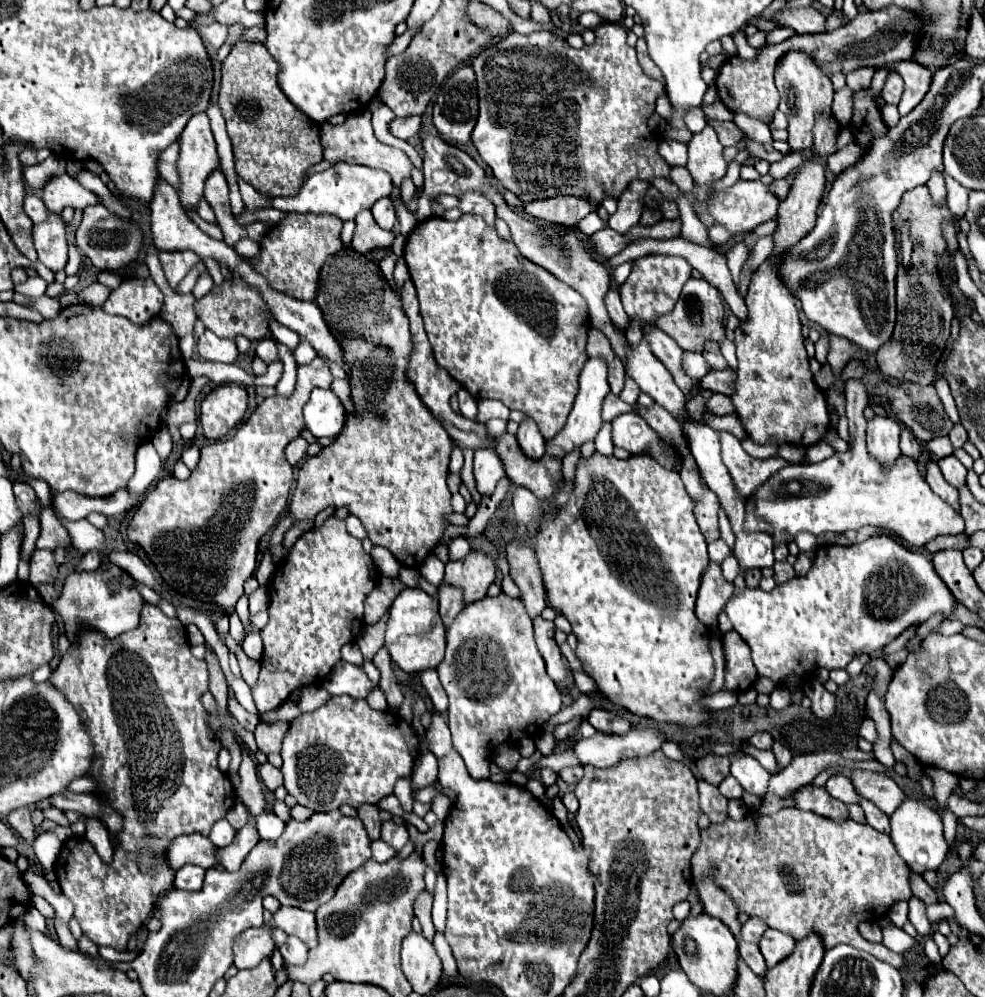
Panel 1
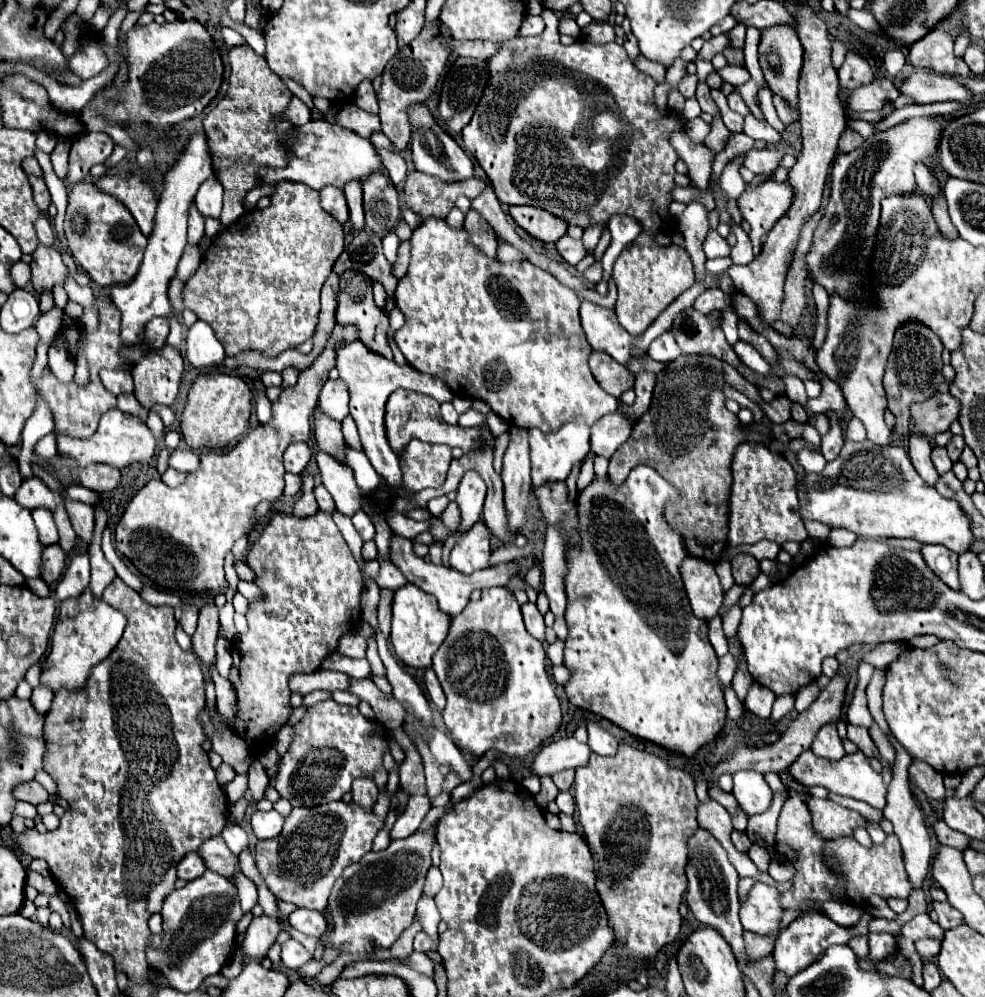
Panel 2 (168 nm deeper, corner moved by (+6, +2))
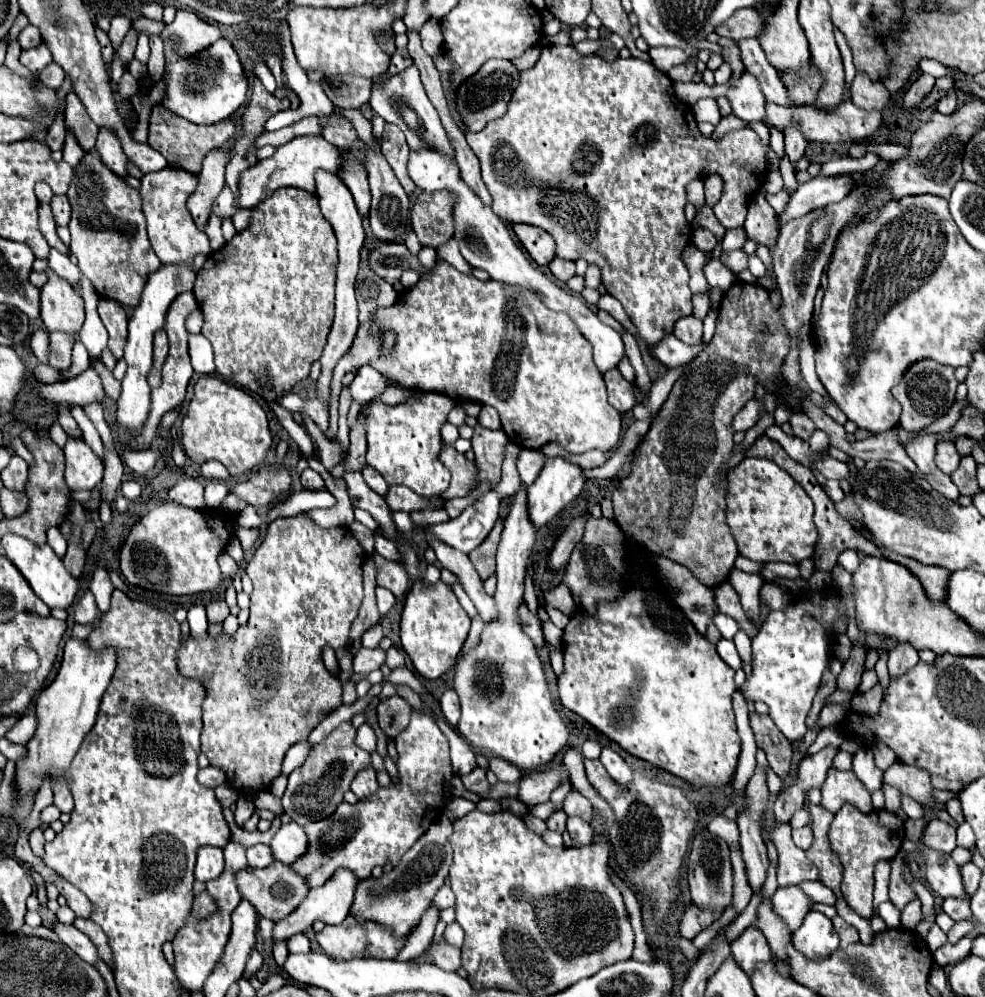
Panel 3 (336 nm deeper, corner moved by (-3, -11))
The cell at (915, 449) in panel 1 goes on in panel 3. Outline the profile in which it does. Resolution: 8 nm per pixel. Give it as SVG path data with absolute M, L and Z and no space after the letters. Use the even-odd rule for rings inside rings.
M931 359L919 361L913 367L909 367L909 371L901 379L901 383L897 387L893 387L893 397L903 407L901 421L899 421L901 429L905 429L909 433L917 433L917 431L929 427L935 419L939 419L941 415L945 415L951 409L951 405L955 403L955 387L957 387L957 379L955 379L953 371L955 371L953 367L939 365L937 361L931 361Z

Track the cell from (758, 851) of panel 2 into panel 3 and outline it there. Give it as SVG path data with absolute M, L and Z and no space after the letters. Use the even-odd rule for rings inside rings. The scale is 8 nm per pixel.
M785 823L773 825L769 829L769 839L779 851L779 867L777 867L779 887L799 885L803 881L819 881L817 867L807 859L805 851L795 847L789 825Z

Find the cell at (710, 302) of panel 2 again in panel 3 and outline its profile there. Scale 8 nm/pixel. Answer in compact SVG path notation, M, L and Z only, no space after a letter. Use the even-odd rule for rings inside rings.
M691 315L677 319L677 323L673 327L673 335L683 343L699 345L701 343L701 321L693 319Z

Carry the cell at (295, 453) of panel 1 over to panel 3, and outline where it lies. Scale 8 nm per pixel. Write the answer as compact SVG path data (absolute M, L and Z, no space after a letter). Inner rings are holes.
M305 469L301 473L301 485L305 489L309 489L309 491L321 491L321 489L325 489L325 483L323 483L321 475L317 471L313 471L313 469Z

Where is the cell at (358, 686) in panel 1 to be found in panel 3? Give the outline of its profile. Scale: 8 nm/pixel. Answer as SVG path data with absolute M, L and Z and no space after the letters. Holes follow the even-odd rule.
M393 695L379 703L379 727L388 737L395 738L409 725L413 711L415 709L405 699L401 699L399 695Z

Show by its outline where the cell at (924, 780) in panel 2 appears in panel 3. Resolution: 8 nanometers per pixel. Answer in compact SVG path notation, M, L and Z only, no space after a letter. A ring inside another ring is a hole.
M895 761L885 773L883 773L883 785L897 787L903 795L915 799L923 807L935 807L935 801L931 797L933 787L929 781L929 773L905 763Z

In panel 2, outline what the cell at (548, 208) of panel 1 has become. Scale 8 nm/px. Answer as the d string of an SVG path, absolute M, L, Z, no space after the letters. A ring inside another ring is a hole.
M510 206L510 214L518 226L542 242L556 242L566 234L568 228L562 218L534 206Z

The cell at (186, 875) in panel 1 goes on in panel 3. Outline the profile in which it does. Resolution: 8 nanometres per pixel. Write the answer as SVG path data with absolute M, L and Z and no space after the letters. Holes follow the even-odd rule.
M201 847L197 851L197 865L195 865L195 879L197 881L211 881L217 879L223 871L223 849L217 847Z

